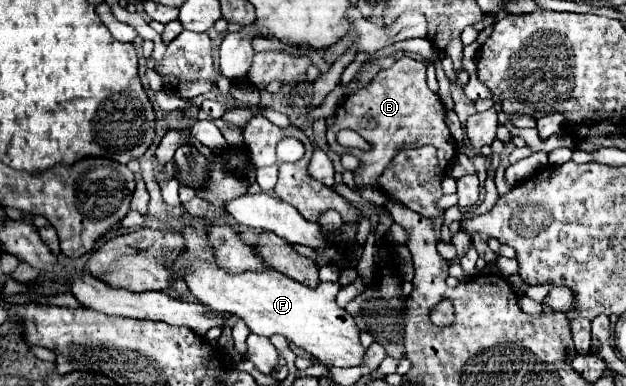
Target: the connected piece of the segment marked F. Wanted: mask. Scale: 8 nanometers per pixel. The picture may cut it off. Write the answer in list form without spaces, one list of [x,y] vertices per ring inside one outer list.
[[[184,250],[184,264],[180,266],[182,278],[190,292],[214,312],[236,314],[258,336],[282,334],[294,346],[316,356],[328,366],[358,366],[362,364],[364,348],[358,340],[358,326],[354,318],[340,306],[336,306],[338,282],[320,282],[318,288],[308,288],[290,280],[286,274],[264,268],[260,272],[232,274],[220,268],[216,262],[204,258],[192,258],[190,250]]]

